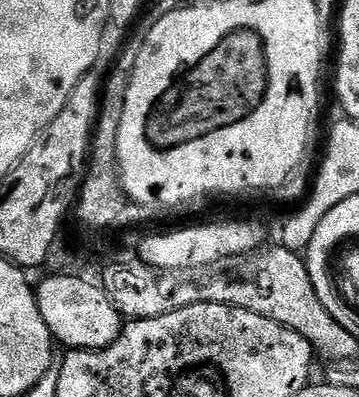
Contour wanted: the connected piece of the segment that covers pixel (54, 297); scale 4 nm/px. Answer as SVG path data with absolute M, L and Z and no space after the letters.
M49 274L35 288L36 300L40 306L42 317L46 321L48 331L57 344L65 343L65 348L77 351L97 351L112 344L122 330L122 316L120 310L110 301L103 286L87 283L84 277L68 277Z

